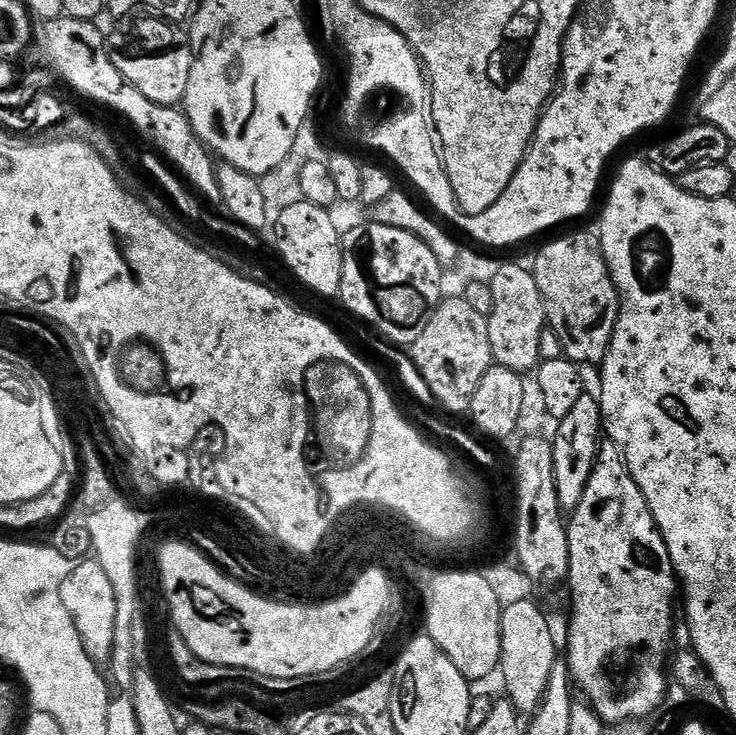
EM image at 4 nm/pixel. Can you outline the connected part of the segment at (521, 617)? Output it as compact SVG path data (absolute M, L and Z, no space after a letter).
M526 599L504 608L500 615L502 646L498 676L504 679L507 699L512 701L516 711L521 714L535 713L546 694L550 674L558 663L552 624L538 607L535 601Z

